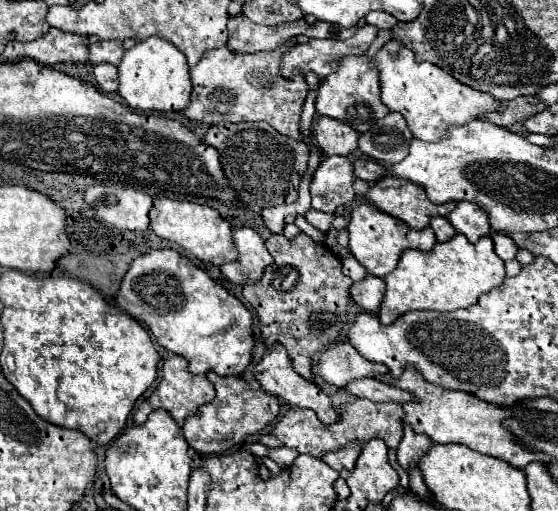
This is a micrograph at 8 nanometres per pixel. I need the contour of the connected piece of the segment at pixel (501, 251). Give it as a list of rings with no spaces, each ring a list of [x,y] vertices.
[[[490,234],[492,240],[494,240],[494,248],[496,248],[496,254],[506,262],[506,260],[512,260],[518,252],[518,246],[512,238],[504,236],[504,234]]]

